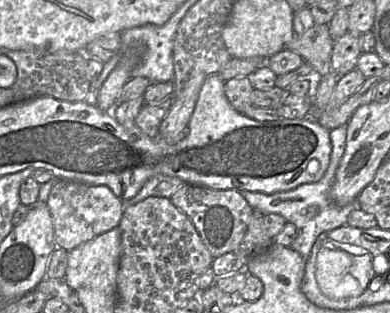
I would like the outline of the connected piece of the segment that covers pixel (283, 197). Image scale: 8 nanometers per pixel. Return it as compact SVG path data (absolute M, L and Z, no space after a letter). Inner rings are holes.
M341 125L333 130L330 130L330 141L332 145L330 161L326 172L319 181L301 184L292 190L273 194L265 194L259 191L240 191L242 196L253 209L256 209L263 214L279 214L283 216L287 222L295 225L297 236L290 248L299 253L304 259L309 257L312 247L320 234L347 224L348 215L356 206L356 203L350 203L345 206L337 206L332 202L329 194L331 186L334 182L336 170L344 154L346 135L346 125Z

